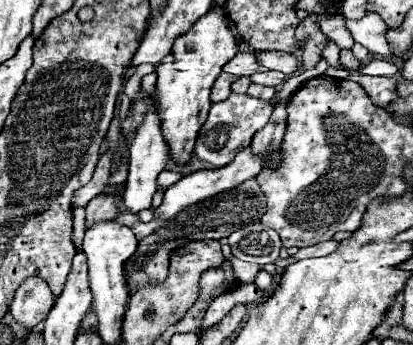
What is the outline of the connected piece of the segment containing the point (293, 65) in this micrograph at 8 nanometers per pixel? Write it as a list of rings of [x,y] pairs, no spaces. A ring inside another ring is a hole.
[[[240,42],[240,50],[242,52],[254,52],[256,60],[264,68],[278,70],[278,72],[282,72],[286,76],[294,74],[296,68],[298,68],[298,60],[292,54],[286,54],[286,52],[258,52],[258,50],[252,50],[252,46],[248,46],[248,42]]]

